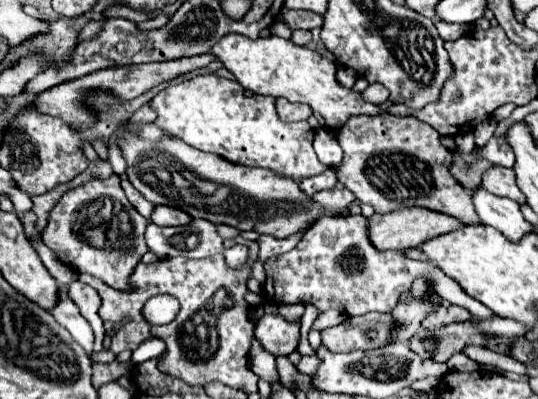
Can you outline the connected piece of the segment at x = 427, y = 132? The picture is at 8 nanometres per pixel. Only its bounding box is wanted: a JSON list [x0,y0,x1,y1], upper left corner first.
[336,105,480,225]

